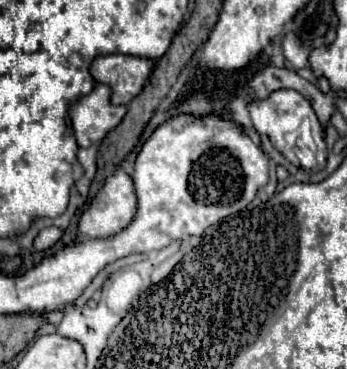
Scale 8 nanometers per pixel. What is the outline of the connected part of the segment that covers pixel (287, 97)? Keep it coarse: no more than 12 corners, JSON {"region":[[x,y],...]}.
{"region":[[279,89],[251,103],[255,129],[293,165],[299,165],[285,133],[311,119],[319,147],[317,169],[325,167],[327,143],[307,97]]}

